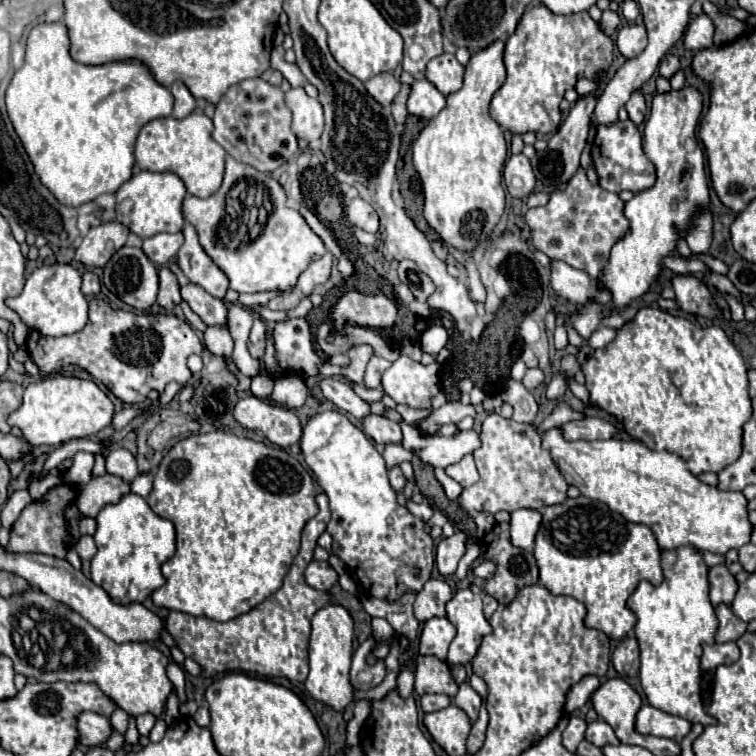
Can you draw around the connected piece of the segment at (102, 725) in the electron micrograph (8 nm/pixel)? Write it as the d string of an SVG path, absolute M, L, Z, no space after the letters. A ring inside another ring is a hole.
M80 712L78 714L78 736L80 744L86 748L100 746L108 740L112 732L112 726L106 716L100 716L96 712Z

